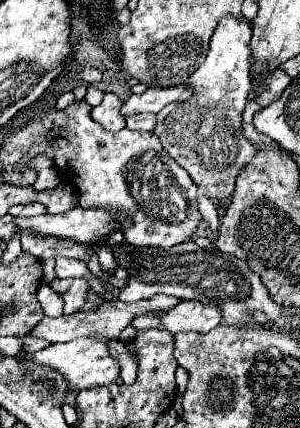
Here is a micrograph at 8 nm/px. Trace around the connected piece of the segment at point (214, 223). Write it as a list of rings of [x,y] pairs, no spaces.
[[[198,195],[197,202],[198,202],[198,209],[203,219],[208,221],[212,232],[216,237],[218,237],[219,217],[215,205],[208,197],[204,195]]]

